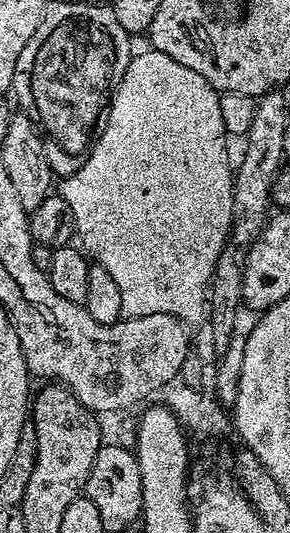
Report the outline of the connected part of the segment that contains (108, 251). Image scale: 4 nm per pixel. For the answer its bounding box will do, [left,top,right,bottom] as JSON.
[61,50,235,326]

